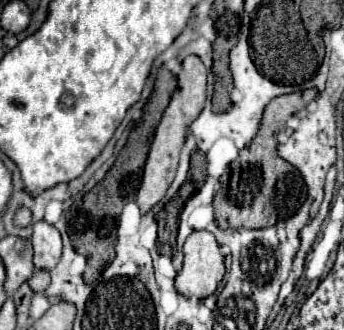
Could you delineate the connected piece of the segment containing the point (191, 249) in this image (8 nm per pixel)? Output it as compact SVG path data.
M192 232L184 242L184 262L174 286L186 298L206 298L214 294L224 276L224 256L216 238L206 232Z

